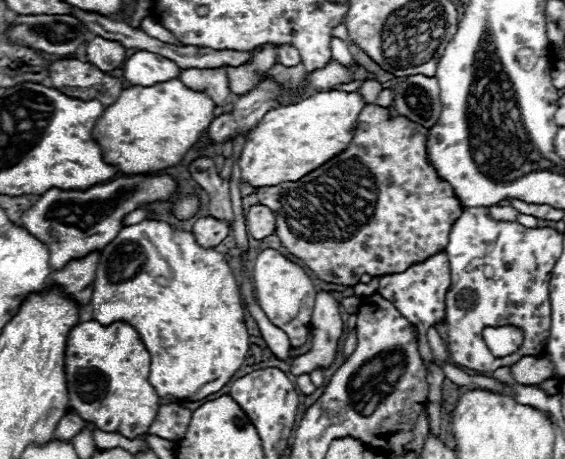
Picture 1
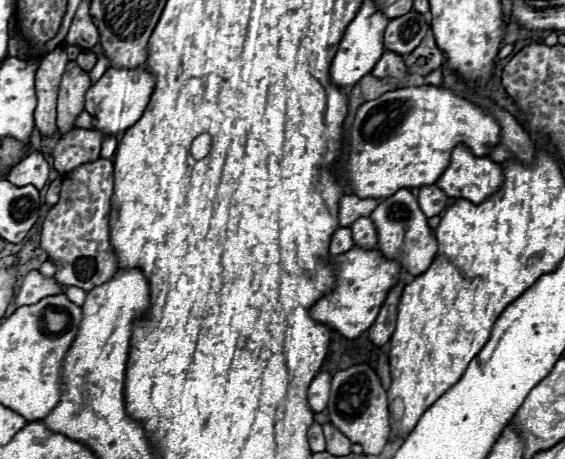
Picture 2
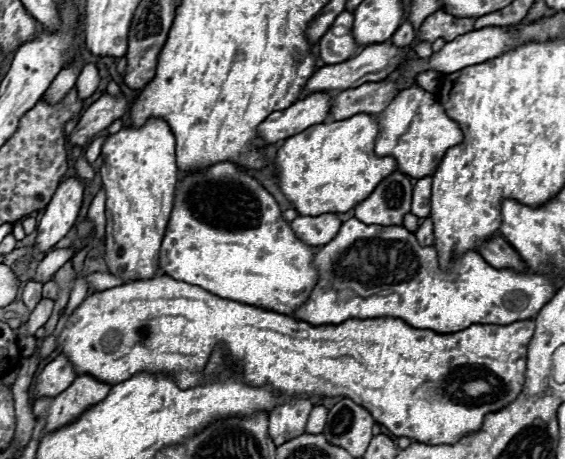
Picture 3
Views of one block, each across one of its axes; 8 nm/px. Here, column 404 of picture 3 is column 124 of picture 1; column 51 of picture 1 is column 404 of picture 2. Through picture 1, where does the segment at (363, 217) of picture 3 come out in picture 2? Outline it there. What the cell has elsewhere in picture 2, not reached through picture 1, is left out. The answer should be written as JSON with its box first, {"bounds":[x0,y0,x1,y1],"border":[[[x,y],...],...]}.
{"bounds":[370,190,438,276],"border":[[[398,190],[396,194],[384,198],[370,214],[370,218],[376,224],[378,248],[384,252],[384,256],[398,258],[406,272],[412,276],[426,272],[438,252],[438,242],[434,240],[434,230],[428,226],[428,218],[418,208],[418,202],[410,190]]]}

